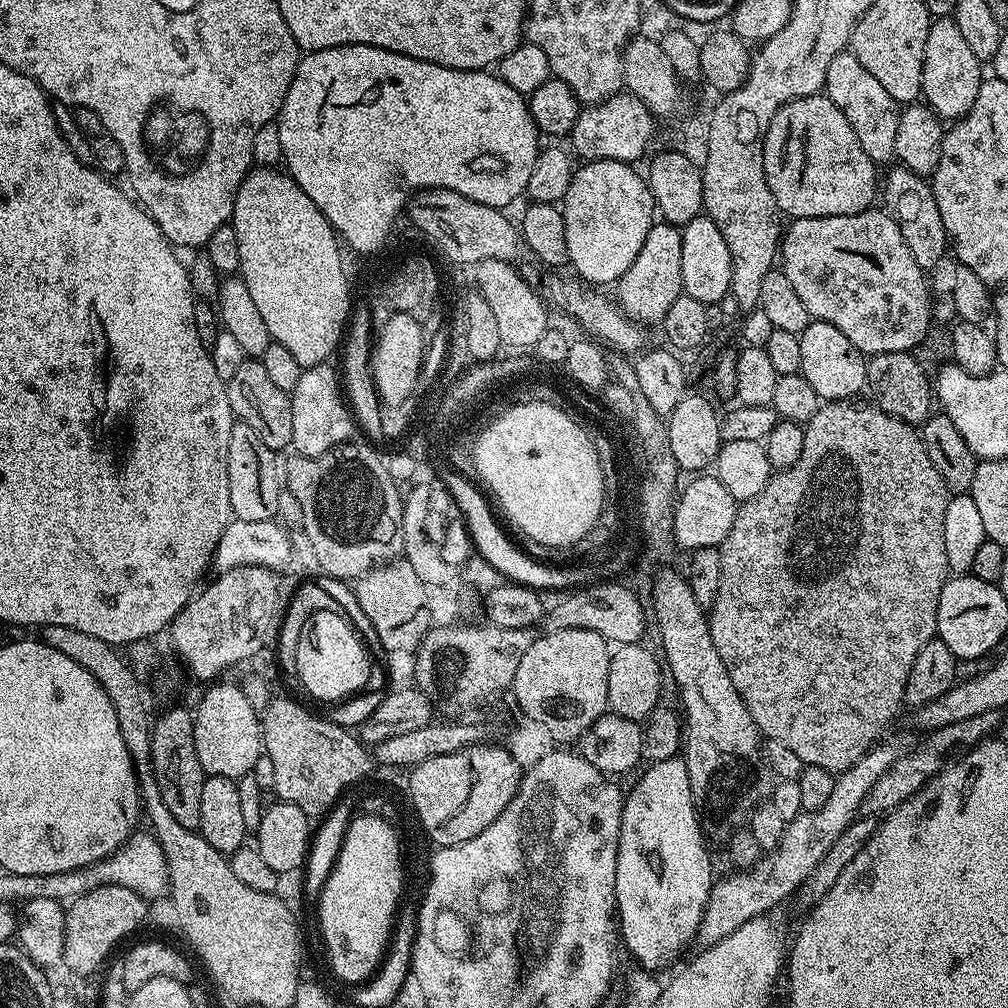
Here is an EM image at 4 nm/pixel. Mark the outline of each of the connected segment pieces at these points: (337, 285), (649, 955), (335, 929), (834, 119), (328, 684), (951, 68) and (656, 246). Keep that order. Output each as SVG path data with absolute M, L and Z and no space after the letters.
M272 166L253 167L244 177L234 198L230 223L234 234L238 234L238 275L246 282L273 341L286 346L301 369L331 361L332 351L336 352L341 347L354 305L354 297L348 293L350 277L342 266L342 244L332 223L324 217L322 210L318 210L318 206L314 206L314 202L310 202L287 171Z
M673 758L664 761L658 761L656 763L649 763L647 765L648 769L645 770L644 773L640 776L640 781L637 782L636 785L633 786L632 789L627 789L626 795L624 797L624 809L622 810L622 826L620 827L620 837L618 838L618 862L616 863L616 911L618 913L618 936L622 941L623 947L624 944L628 947L628 952L633 956L634 959L640 963L639 967L644 970L657 970L656 968L664 968L667 966L671 960L676 960L680 956L680 951L683 950L684 947L689 943L690 945L696 939L696 932L700 928L700 923L702 922L702 918L704 917L704 907L706 906L706 902L710 898L710 890L712 889L714 883L714 877L711 870L711 855L710 848L707 848L704 843L706 843L706 837L700 826L700 818L698 815L698 809L696 803L692 800L692 795L690 794L690 774L684 771L684 762L683 759Z
M367 814L353 815L352 821L348 823L348 832L344 835L344 840L340 844L340 850L334 857L334 863L327 873L324 881L324 889L318 894L320 900L320 928L324 931L324 944L328 947L328 960L332 963L332 972L340 980L345 980L348 984L363 985L380 968L386 953L389 950L389 941L393 936L393 925L397 914L392 907L392 900L396 900L396 884L400 884L400 868L396 860L396 840L392 840L392 833L395 829L387 821L380 817Z
M827 94L799 96L796 100L786 102L786 106L782 106L778 110L778 114L774 114L764 139L764 169L766 170L766 182L770 186L770 194L774 194L774 202L780 208L781 213L788 218L801 220L811 216L849 216L850 214L867 212L873 207L872 199L875 196L877 199L878 196L877 165L873 164L872 159L866 154L866 150L862 150L858 138L854 135L854 129L850 127L850 122L846 122L846 114L842 114L842 110L838 110L838 106L834 106L834 102L830 102Z
M330 610L314 613L310 622L302 626L302 638L298 638L296 676L316 700L340 700L354 695L368 683L368 652L347 618L340 615L339 611Z
M936 18L929 23L920 94L923 103L927 104L941 121L955 122L968 113L970 106L974 106L974 98L978 98L982 79L980 68L982 62L974 58L974 53L966 43L962 30L958 30L955 19Z
M667 222L653 223L638 258L630 265L630 270L614 285L614 299L626 315L641 326L659 325L666 318L666 310L674 303L674 298L682 295L682 231L677 225Z

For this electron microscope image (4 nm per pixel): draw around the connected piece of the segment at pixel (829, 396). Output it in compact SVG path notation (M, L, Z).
M812 320L799 337L802 342L799 375L814 386L821 401L852 400L855 392L865 387L866 357L856 349L854 342L850 342L850 338L846 338L846 334L842 334L842 330L838 330L838 326L830 326L830 322L825 320Z

